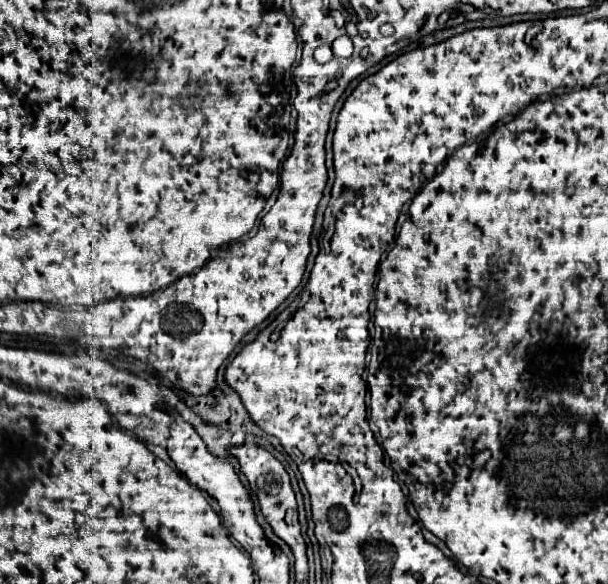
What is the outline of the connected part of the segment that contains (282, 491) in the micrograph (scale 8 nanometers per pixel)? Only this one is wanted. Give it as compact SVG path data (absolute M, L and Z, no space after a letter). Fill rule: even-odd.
M253 442L251 444L241 444L241 446L231 446L229 452L233 456L237 456L239 466L241 466L241 472L247 476L251 490L257 494L261 512L267 518L267 522L271 524L273 532L281 540L285 540L289 544L289 548L291 548L291 552L295 556L295 566L307 566L305 540L303 540L301 526L299 526L299 520L297 520L297 500L295 500L295 492L291 488L289 476L287 476L285 468L281 466L281 462L275 460L267 450L263 450L261 446L253 444ZM253 448L257 448L257 450L253 452ZM251 454L255 454L255 456L251 456Z

